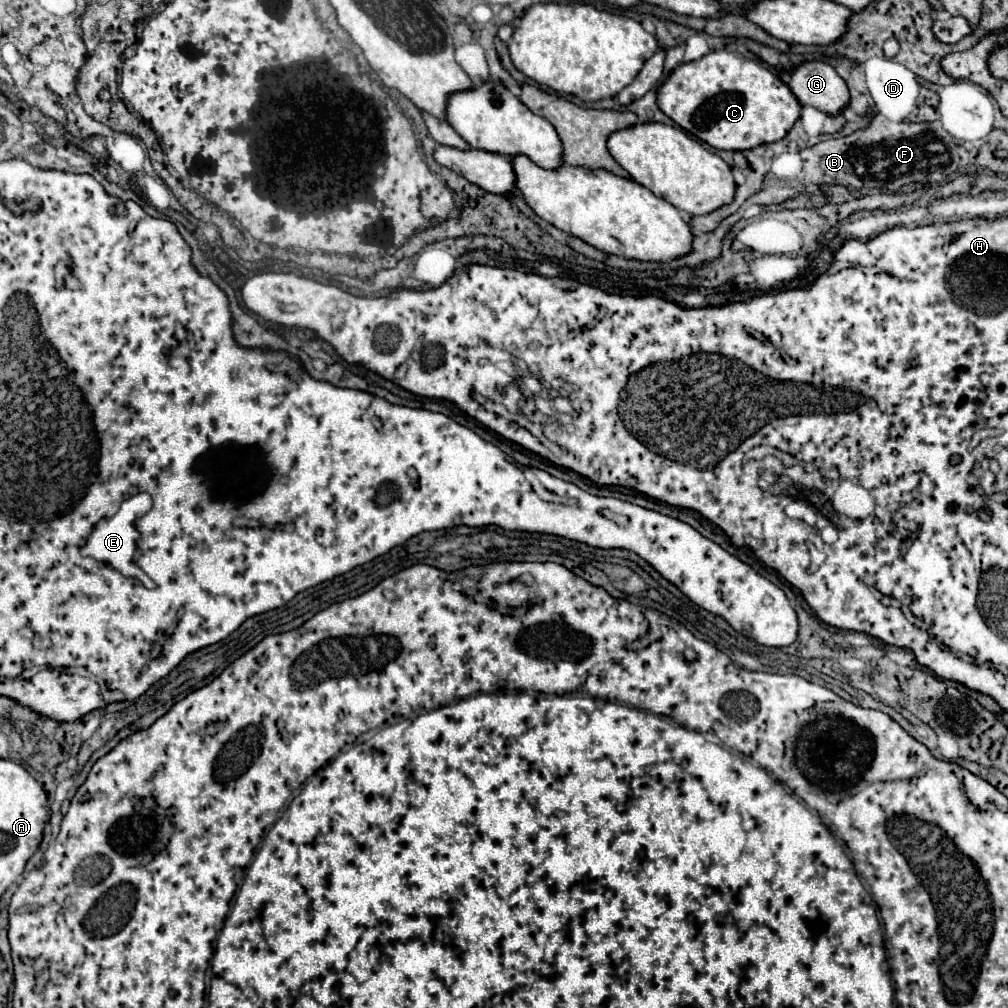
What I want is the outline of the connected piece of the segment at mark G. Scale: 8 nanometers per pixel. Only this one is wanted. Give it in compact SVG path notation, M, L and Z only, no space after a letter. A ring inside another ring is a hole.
M808 61L808 63L802 63L800 67L796 67L792 73L792 79L790 79L790 89L802 105L810 105L828 115L838 115L850 103L848 85L834 71L834 67L830 67L828 63L822 63L822 61Z

